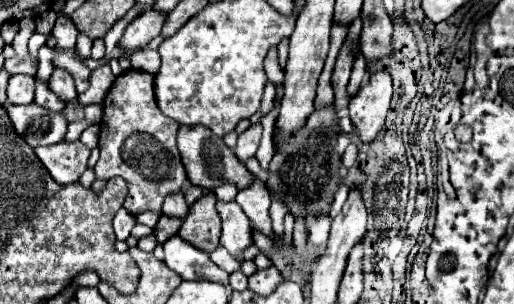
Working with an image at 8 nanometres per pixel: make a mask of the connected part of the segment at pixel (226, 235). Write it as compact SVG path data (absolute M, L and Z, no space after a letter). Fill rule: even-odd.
M218 202L216 210L218 210L220 220L222 220L220 246L224 246L236 260L244 262L242 252L250 244L254 244L252 242L252 226L250 226L248 216L244 214L244 210L236 202L230 202L230 204Z

